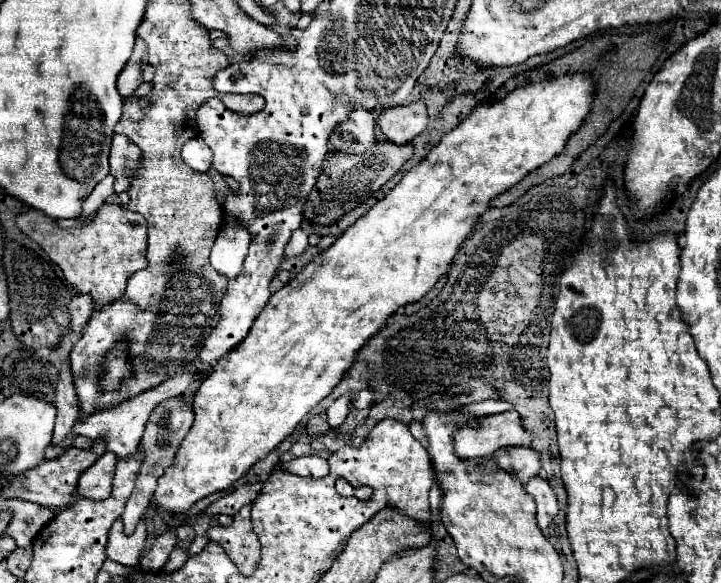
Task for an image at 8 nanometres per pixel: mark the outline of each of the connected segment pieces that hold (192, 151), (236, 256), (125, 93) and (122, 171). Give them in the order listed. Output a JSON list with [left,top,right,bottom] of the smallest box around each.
[[182,137,212,171],[210,223,250,279],[118,41,148,99],[110,135,142,193]]

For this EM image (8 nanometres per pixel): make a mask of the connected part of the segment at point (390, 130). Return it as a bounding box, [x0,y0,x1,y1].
[380,103,428,145]

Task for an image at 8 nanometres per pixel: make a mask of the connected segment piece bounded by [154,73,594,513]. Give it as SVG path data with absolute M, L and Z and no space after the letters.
M566 73L566 77L550 77L550 81L522 85L522 89L490 101L490 105L474 107L382 201L268 299L248 337L228 357L220 359L198 387L192 401L194 425L186 441L182 441L174 463L160 477L154 501L170 513L184 513L202 497L226 491L256 461L276 449L302 417L332 393L354 365L360 347L378 335L386 319L400 307L420 301L436 285L448 271L458 247L470 237L486 209L490 209L490 201L562 153L568 137L578 131L590 113L592 97L594 81L590 77L584 73Z

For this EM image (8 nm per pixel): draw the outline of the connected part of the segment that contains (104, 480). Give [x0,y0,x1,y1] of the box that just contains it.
[78,451,118,499]

